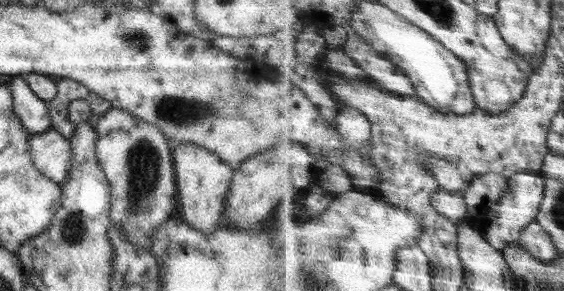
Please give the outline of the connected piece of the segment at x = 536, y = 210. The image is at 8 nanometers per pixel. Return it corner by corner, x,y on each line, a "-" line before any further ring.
523,172
510,178
509,190
497,204
491,207
486,216
473,220
473,227
481,232
495,248
504,251
509,244
520,243
523,231
538,219
547,196
547,180
542,173

